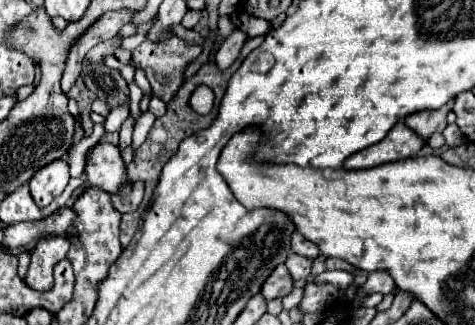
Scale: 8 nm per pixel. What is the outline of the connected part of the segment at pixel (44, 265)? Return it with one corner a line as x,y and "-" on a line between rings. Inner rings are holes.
63,236
57,238
43,238
37,242
35,250
31,252
31,266
27,272
27,286
39,292
53,288
53,268
57,262
65,258
69,250
69,242

